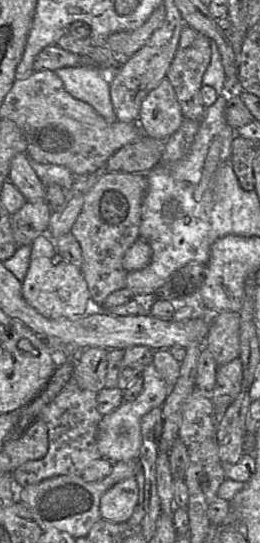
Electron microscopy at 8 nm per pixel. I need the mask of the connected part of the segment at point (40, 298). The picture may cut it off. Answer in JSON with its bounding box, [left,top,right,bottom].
[21,234,93,319]

